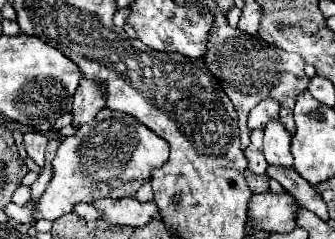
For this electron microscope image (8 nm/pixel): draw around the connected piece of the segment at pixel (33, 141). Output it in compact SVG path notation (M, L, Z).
M24 133L26 153L36 161L36 165L44 167L44 151L48 145L48 137L42 133Z

